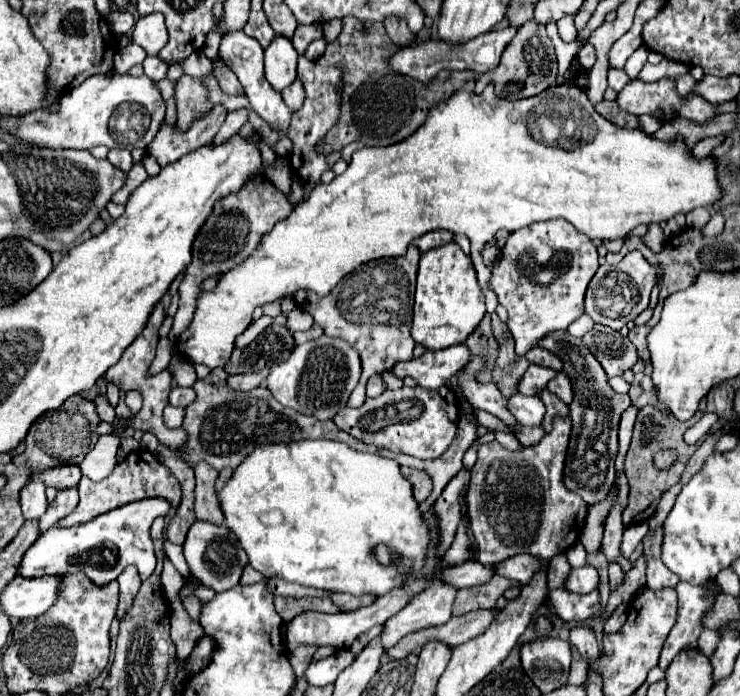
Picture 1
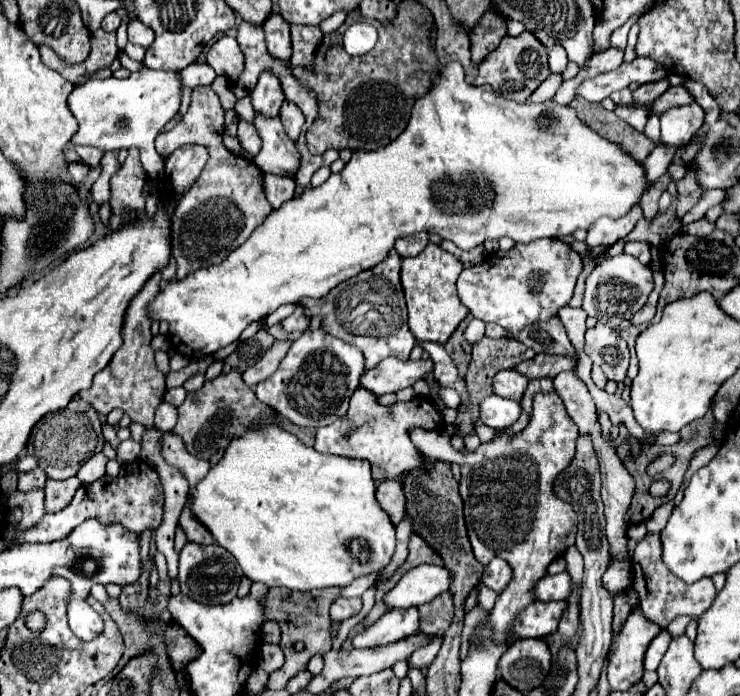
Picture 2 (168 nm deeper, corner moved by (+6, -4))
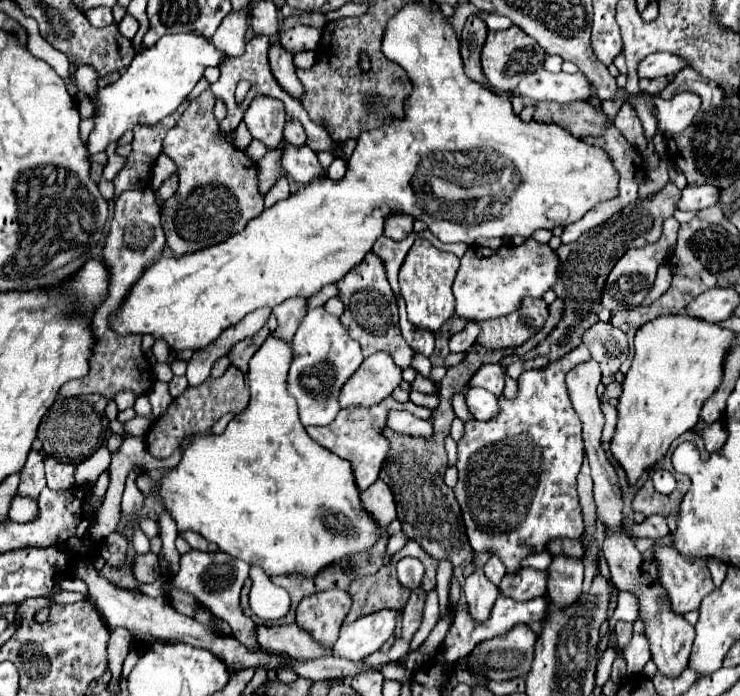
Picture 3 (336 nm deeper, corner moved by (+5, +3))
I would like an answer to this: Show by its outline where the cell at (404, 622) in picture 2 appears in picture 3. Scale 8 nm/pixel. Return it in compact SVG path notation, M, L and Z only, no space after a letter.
M381 609L369 617L359 617L353 623L345 623L335 643L335 657L361 661L363 657L379 651L393 635L399 613L399 609Z

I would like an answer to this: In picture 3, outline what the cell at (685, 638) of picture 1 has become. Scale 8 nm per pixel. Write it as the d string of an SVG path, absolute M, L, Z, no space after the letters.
M635 633L633 641L625 647L625 659L627 659L627 675L639 675L645 667L645 663L651 659L651 651L649 651L649 641L645 635Z

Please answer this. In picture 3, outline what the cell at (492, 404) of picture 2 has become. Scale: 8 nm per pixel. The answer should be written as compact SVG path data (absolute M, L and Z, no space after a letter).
M471 387L471 389L467 389L465 399L467 399L469 411L475 415L477 421L489 421L501 411L499 409L499 399L493 393L489 393L487 389Z

